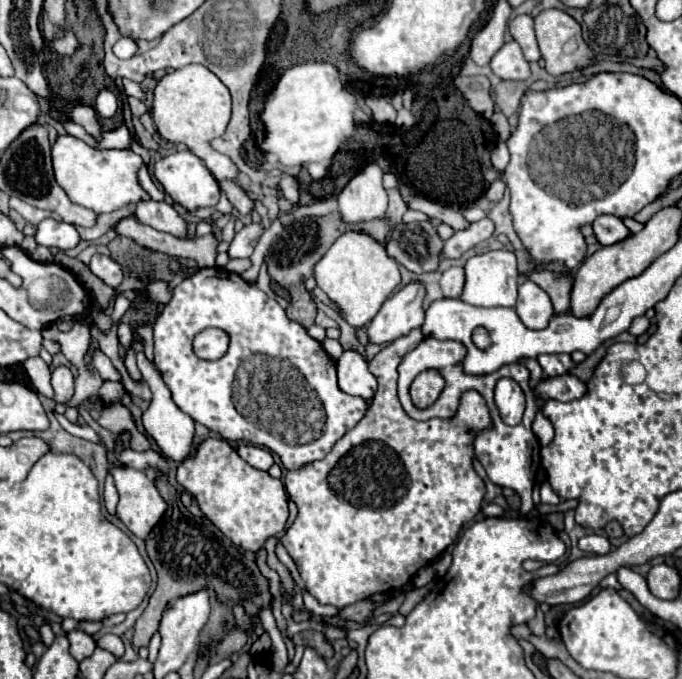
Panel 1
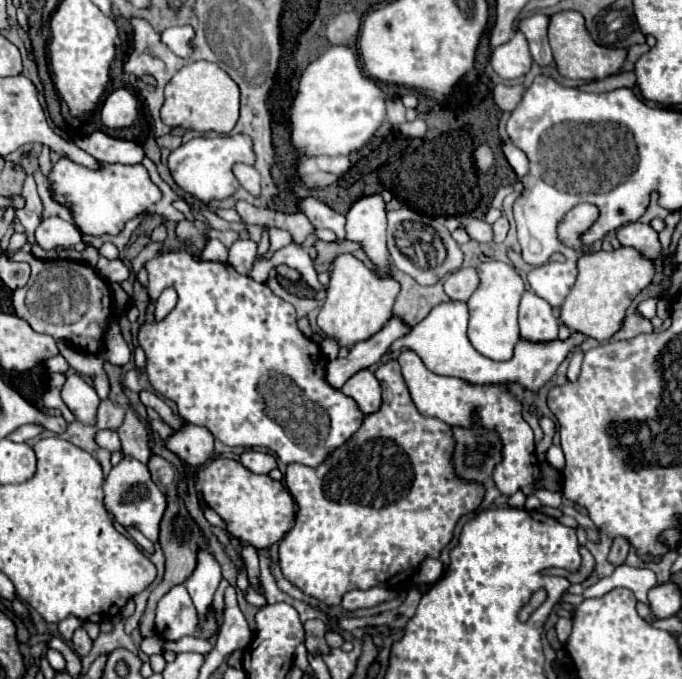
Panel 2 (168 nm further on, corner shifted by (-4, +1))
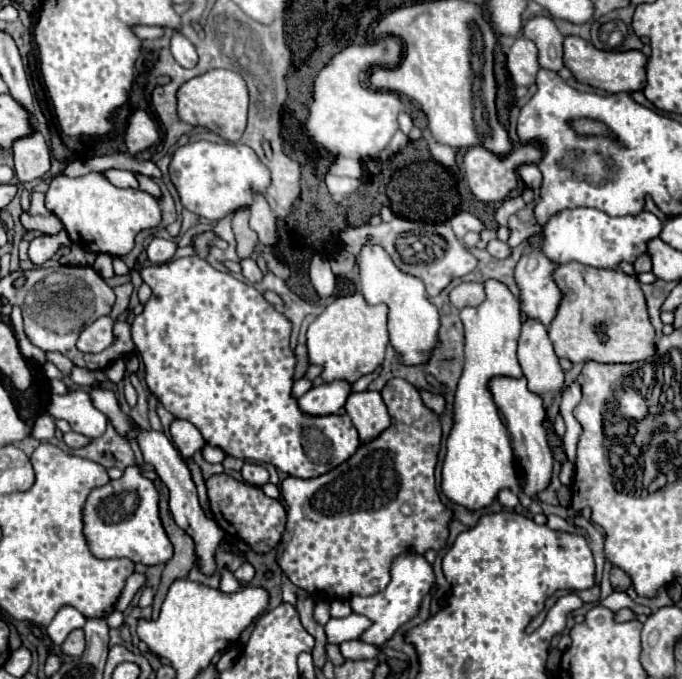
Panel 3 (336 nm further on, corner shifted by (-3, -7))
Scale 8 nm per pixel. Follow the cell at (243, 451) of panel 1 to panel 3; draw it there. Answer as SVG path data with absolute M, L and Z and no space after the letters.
M244 463L242 467L242 479L250 485L258 485L262 487L264 483L268 483L268 471L264 465L258 465L258 463Z

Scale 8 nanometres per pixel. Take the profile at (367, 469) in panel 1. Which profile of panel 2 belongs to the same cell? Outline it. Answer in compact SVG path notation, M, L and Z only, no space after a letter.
M389 359L377 367L375 377L383 387L379 411L367 415L359 431L321 465L307 467L291 463L285 471L285 485L297 503L297 521L279 543L279 567L287 581L331 607L339 605L341 597L351 589L377 585L391 589L411 577L427 557L439 559L443 547L453 537L459 517L475 511L485 497L483 483L469 483L455 473L455 437L451 427L441 419L423 417L415 409L399 363Z

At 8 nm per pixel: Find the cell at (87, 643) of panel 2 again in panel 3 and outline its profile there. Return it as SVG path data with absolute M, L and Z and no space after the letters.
M74 629L68 637L66 637L66 641L62 643L62 653L64 655L70 655L70 657L80 657L82 653L84 653L84 647L86 647L86 643L84 643L84 631L82 629Z

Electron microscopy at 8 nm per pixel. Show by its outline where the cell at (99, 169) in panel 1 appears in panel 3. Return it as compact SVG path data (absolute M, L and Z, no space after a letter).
M88 173L76 179L54 177L46 193L46 209L62 221L76 245L90 253L108 253L112 257L128 255L134 249L136 235L160 223L160 205L152 195L140 189L114 187L102 173Z

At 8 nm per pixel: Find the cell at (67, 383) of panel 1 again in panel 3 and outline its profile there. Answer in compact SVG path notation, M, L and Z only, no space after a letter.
M82 389L68 395L52 395L48 413L56 419L68 421L74 433L86 435L90 439L104 435L108 425L106 415L94 407L90 395Z

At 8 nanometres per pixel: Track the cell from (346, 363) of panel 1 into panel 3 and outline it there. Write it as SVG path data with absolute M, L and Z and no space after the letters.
M364 391L350 395L346 401L346 411L362 443L370 443L390 425L390 415L378 391Z

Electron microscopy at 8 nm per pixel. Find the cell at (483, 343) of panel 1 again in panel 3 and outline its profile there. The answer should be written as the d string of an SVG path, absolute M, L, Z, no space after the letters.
M488 281L486 301L478 307L462 309L460 319L466 333L464 371L454 393L454 421L442 463L442 491L452 503L462 505L468 511L490 507L502 489L516 491L522 505L528 507L532 499L520 487L510 435L500 421L498 407L488 389L492 377L522 377L522 369L516 359L516 345L522 325L520 303L504 283Z

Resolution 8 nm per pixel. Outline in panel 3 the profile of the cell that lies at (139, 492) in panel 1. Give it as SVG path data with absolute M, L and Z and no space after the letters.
M136 465L128 467L118 481L110 481L90 491L84 509L84 535L90 553L98 559L126 557L140 565L162 565L172 559L174 549L158 515L158 491L154 483L142 477Z

